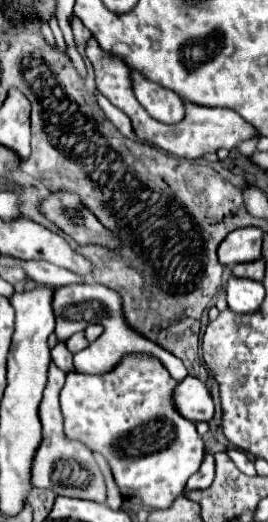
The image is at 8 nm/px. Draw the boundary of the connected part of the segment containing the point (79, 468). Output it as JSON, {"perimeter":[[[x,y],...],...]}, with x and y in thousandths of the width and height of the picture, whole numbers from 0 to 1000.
{"perimeter":[[[190,693],[175,739],[160,747],[160,766],[146,774],[146,805],[160,816],[160,843],[123,874],[116,927],[131,935],[183,935],[220,950],[392,962],[392,923],[369,904],[369,893],[354,889],[354,881],[340,874],[340,862],[317,858],[317,851],[302,851],[295,843],[257,843],[235,831],[228,785],[220,785],[220,751],[235,743],[235,736],[243,736],[243,713]]]}

